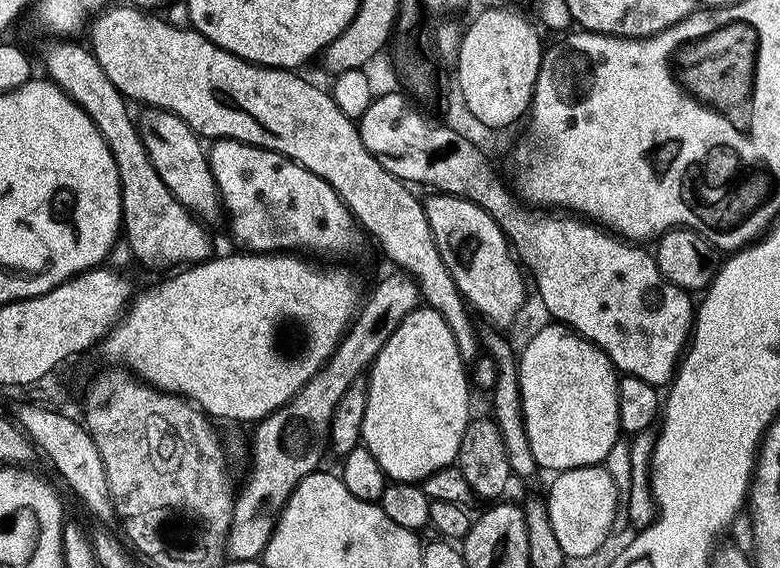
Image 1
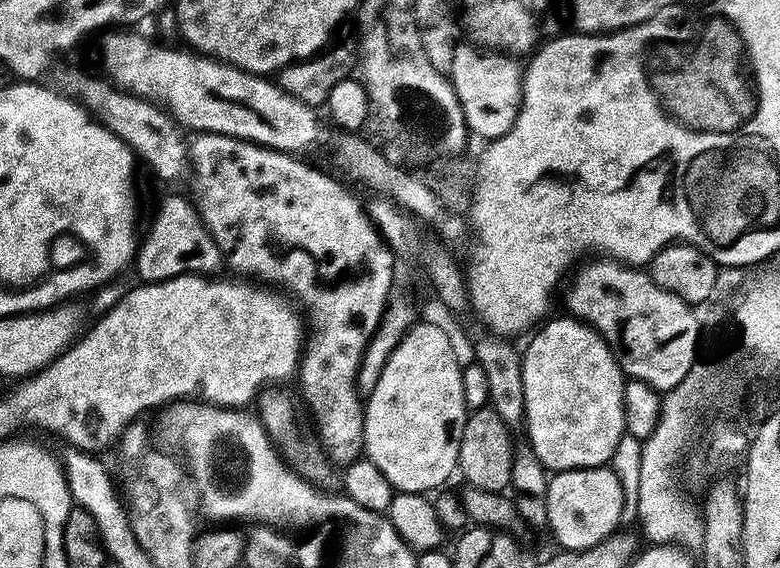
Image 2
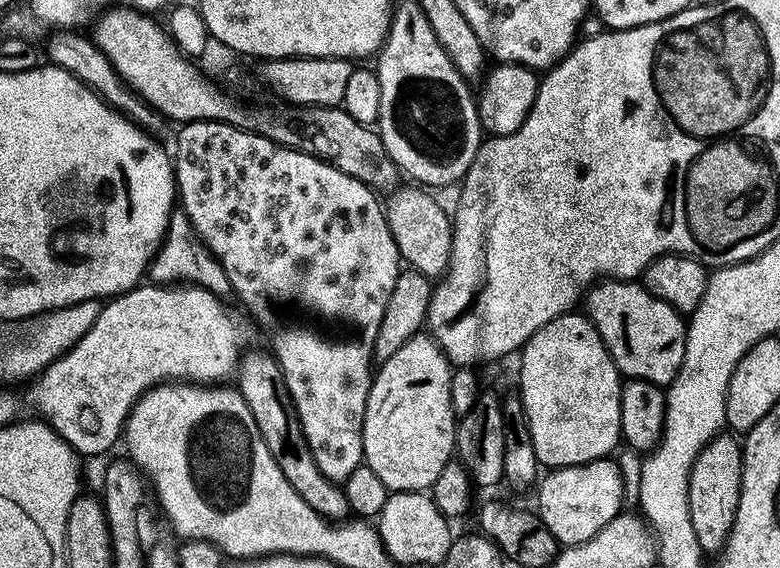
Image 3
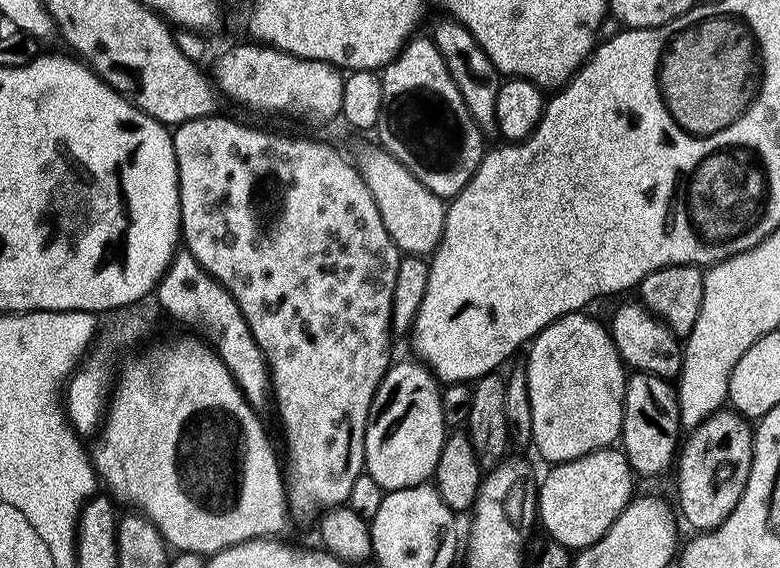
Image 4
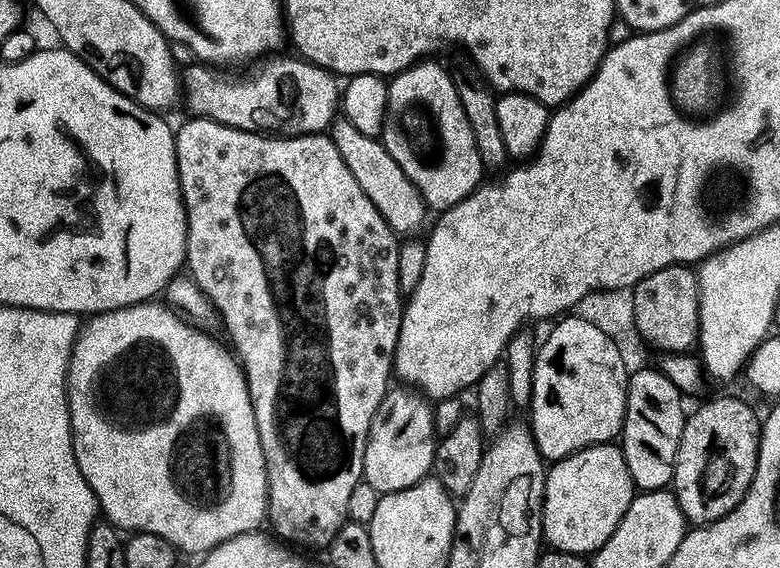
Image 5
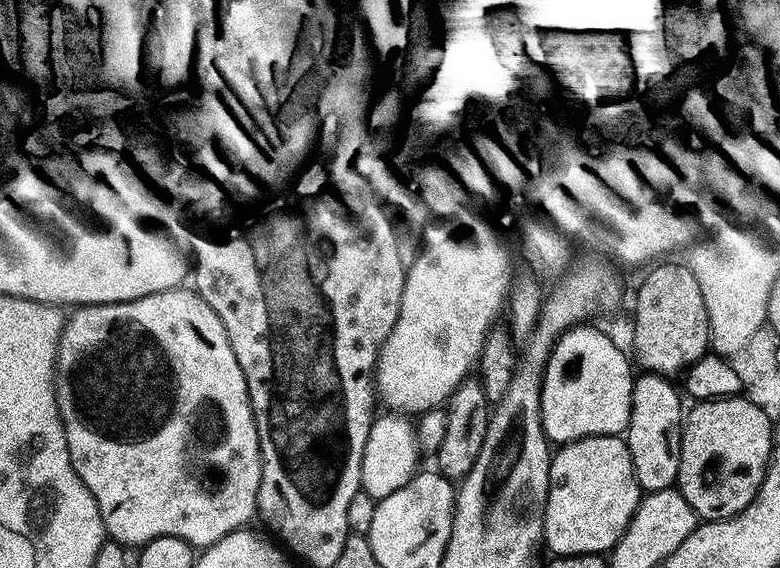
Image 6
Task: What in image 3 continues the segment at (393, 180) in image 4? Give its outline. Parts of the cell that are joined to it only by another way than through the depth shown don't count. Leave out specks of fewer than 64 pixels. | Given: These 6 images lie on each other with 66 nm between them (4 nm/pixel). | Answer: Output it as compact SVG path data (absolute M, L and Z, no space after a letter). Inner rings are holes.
M418 186L412 188L397 187L392 198L387 200L385 216L388 229L394 236L401 259L414 270L431 280L443 277L447 272L450 254L452 253L452 222L449 213L430 196L429 191Z

